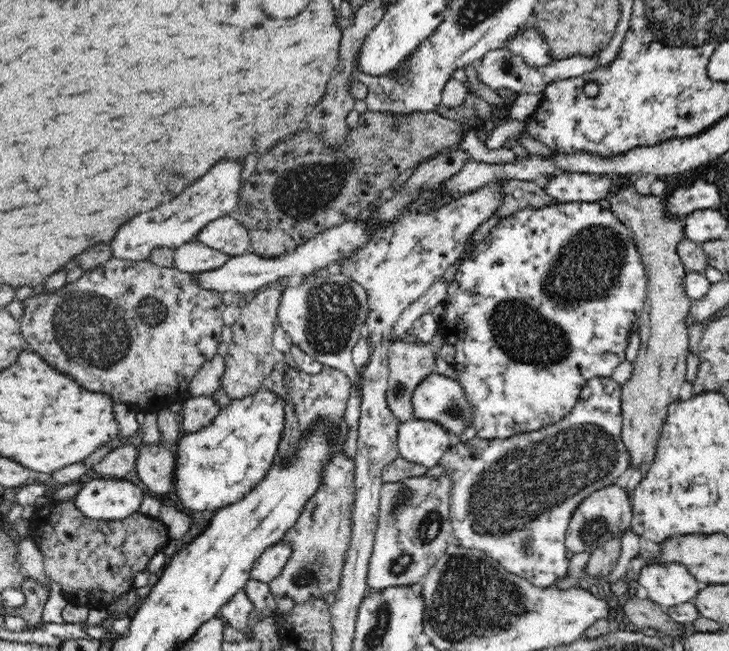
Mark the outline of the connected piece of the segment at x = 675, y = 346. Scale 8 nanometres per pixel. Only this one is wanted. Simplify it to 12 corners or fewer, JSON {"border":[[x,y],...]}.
{"border":[[622,184],[604,200],[648,273],[620,438],[646,476],[687,371],[684,218]]}

